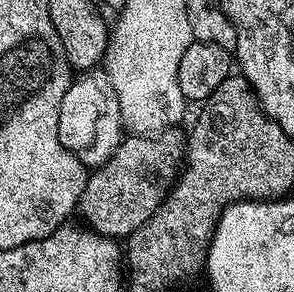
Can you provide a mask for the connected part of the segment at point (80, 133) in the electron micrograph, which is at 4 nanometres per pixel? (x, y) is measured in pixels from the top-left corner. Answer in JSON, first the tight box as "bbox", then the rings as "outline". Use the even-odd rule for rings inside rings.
{"bbox":[58,69,124,169],"outline":[[[91,69],[71,82],[68,93],[64,93],[64,101],[60,101],[58,136],[60,145],[64,145],[64,149],[75,155],[87,169],[99,167],[116,153],[124,138],[124,128],[120,101],[105,70]]]}

